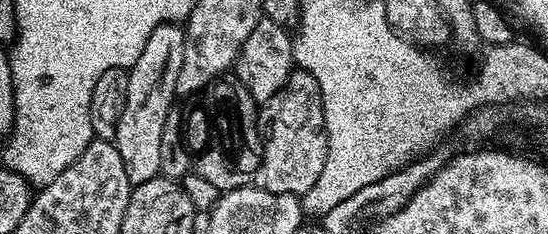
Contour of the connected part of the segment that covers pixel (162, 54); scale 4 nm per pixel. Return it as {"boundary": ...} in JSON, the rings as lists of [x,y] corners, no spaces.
{"boundary":[[[181,23],[156,26],[148,42],[144,42],[140,58],[128,69],[128,99],[113,141],[120,150],[120,158],[124,158],[124,171],[131,185],[148,182],[160,173],[160,138],[164,134],[164,122],[175,107],[176,74],[184,66],[185,42],[186,29]]]}

